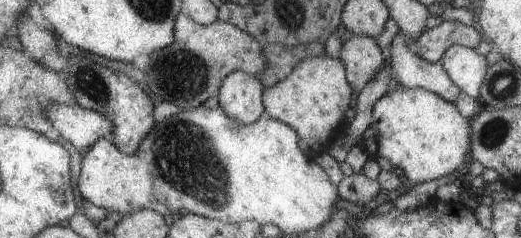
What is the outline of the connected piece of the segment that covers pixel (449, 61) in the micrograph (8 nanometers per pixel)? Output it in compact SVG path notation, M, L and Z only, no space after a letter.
M453 44L443 52L439 63L461 94L473 99L478 97L488 67L482 55L478 55L471 48Z

